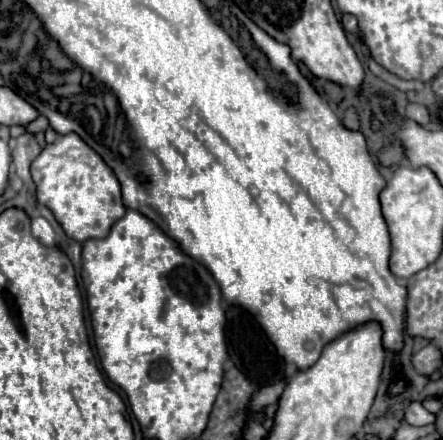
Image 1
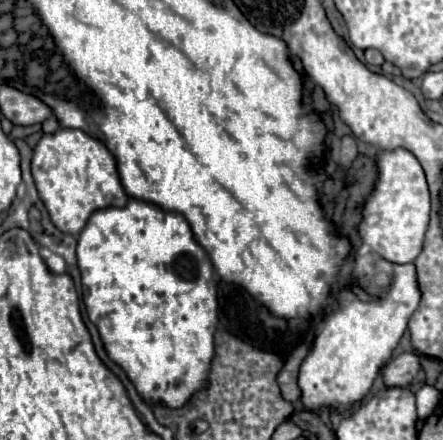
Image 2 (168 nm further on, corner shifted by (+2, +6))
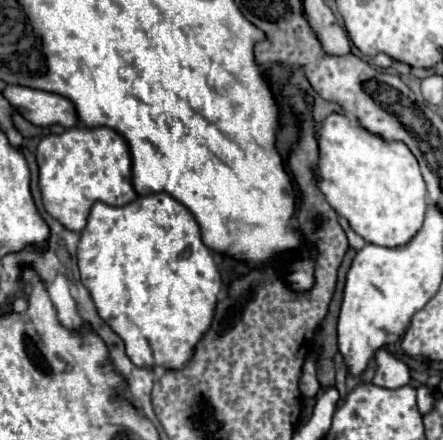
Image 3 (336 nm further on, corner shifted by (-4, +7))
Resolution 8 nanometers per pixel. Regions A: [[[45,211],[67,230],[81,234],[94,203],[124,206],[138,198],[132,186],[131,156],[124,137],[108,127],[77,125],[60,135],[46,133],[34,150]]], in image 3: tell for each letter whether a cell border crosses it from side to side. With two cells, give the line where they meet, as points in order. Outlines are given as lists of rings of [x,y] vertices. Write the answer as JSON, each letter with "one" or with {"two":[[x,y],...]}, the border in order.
{"A":"one"}

